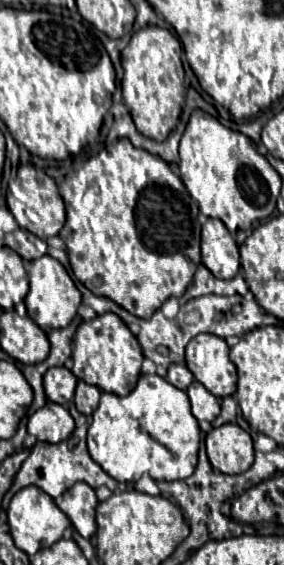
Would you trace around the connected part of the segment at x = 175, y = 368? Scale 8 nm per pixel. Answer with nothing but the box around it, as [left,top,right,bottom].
[166,363,194,389]

